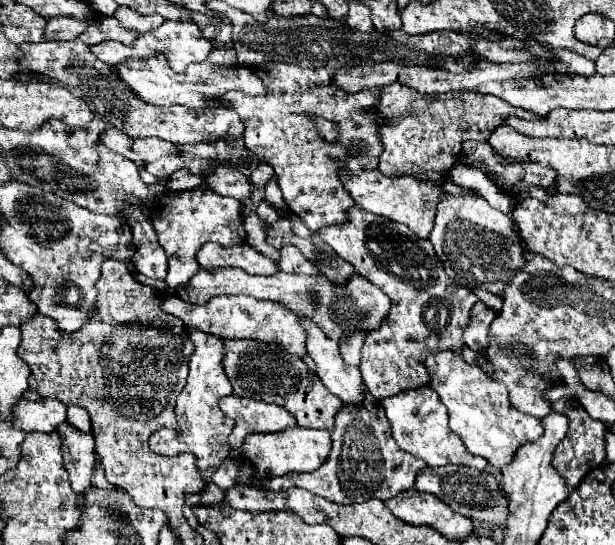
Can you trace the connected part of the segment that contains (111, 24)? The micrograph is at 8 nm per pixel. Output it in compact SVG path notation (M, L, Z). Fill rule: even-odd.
M114 17L98 19L98 23L94 23L86 35L88 35L88 43L98 43L98 41L114 39L114 41L120 41L120 43L124 43L124 45L134 43L134 39L138 37L134 31L124 29ZM100 33L104 33L104 37L102 37ZM100 37L102 37L102 39L100 39Z

